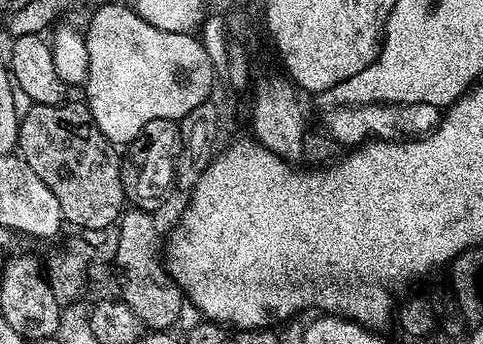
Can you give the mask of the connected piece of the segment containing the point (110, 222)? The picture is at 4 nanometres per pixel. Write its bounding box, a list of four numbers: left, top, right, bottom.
[16,100,126,231]

